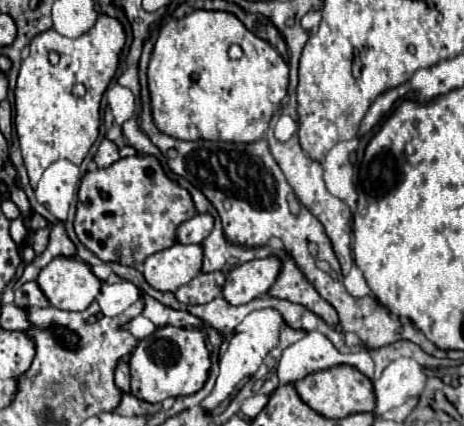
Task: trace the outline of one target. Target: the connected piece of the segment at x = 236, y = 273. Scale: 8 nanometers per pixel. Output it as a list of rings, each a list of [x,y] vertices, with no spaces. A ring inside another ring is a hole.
[[[276,255],[242,263],[226,275],[226,285],[222,289],[222,295],[232,305],[244,305],[268,293],[268,289],[276,283],[280,269],[282,261]]]

